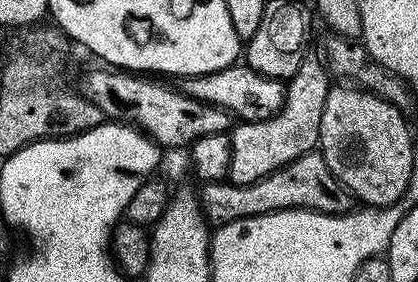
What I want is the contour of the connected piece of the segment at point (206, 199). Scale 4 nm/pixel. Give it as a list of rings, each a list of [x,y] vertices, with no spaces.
[[[311,151],[292,159],[284,167],[269,173],[264,179],[248,185],[232,185],[229,180],[212,181],[200,189],[202,213],[211,226],[227,225],[245,217],[279,213],[281,209],[311,209],[313,213],[349,213],[352,198],[330,173],[321,152]]]

